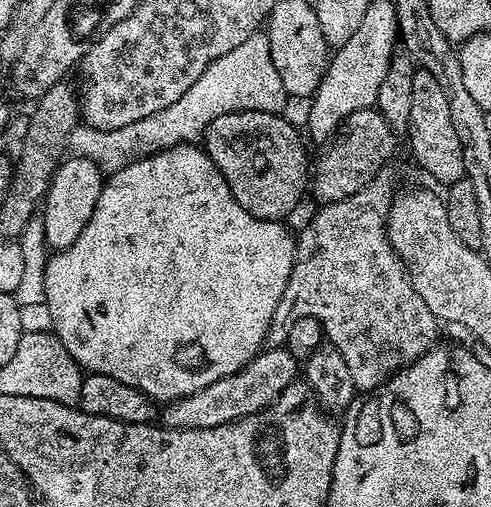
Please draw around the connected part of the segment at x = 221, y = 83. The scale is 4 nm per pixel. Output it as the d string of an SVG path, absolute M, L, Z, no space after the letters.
M261 31L250 35L250 39L234 47L234 51L214 59L214 63L210 63L210 67L198 75L198 83L194 83L194 87L190 87L190 91L178 99L178 103L170 103L166 111L154 111L154 115L146 115L146 119L138 119L138 123L126 123L126 127L110 131L95 129L83 123L77 125L68 140L68 153L92 161L105 174L111 175L138 157L146 157L175 145L196 145L210 123L218 119L218 115L230 115L238 111L280 113L283 105L289 104L289 101L286 87L282 87L282 78L274 67L274 59L270 59L267 32Z

